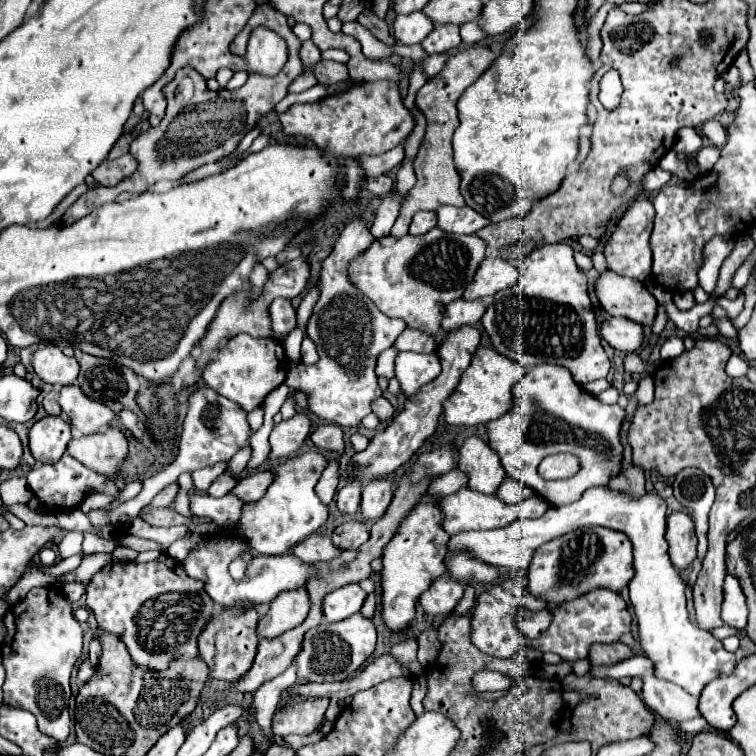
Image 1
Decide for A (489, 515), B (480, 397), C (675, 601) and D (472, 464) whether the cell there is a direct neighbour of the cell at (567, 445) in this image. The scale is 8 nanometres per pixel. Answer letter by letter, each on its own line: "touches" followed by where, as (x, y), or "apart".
A: touches (544, 499)
B: touches (511, 406)
C: touches (580, 497)
D: touches (499, 458)

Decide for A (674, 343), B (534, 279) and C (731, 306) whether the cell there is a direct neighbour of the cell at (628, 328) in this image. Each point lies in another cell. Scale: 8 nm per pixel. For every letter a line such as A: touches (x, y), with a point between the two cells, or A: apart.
A: apart
B: touches (600, 334)
C: apart

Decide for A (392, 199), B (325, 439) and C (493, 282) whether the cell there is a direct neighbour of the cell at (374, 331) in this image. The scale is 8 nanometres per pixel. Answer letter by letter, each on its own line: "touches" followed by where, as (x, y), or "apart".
A: touches (371, 233)
B: touches (335, 425)
C: apart

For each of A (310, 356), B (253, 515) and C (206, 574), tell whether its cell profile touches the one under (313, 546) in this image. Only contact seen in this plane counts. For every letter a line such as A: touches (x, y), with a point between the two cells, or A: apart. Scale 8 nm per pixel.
A: apart
B: touches (303, 539)
C: touches (300, 559)

